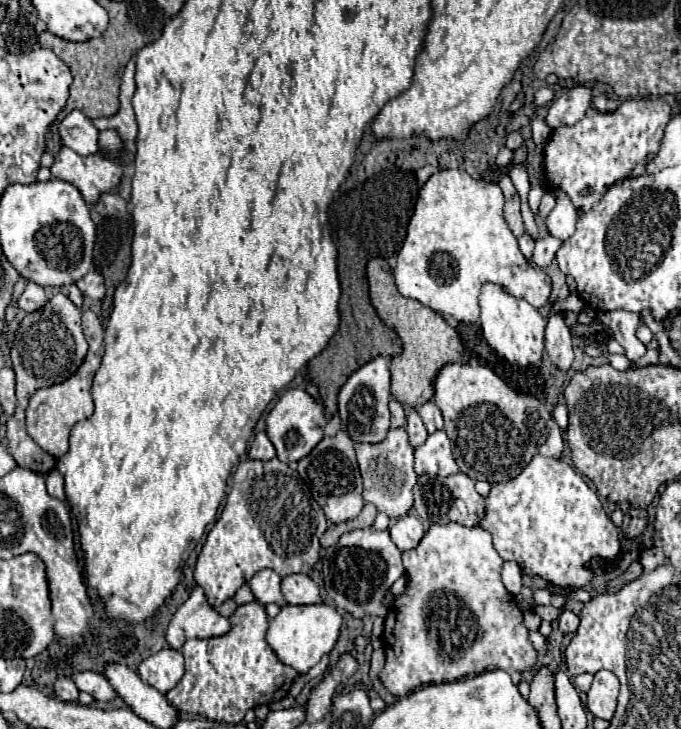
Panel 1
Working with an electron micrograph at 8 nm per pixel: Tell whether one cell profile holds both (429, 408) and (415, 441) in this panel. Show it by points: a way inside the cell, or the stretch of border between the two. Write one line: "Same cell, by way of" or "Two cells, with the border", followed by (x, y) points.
Two cells, with the border (417, 408), (417, 412), (419, 413), (419, 416), (422, 418), (423, 424), (426, 426), (426, 429), (428, 430), (429, 434)

